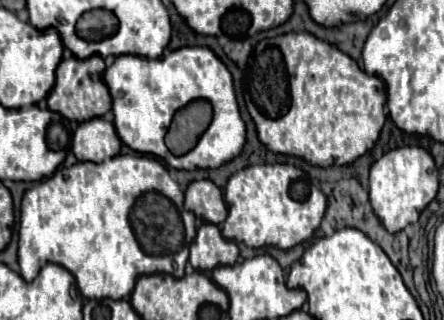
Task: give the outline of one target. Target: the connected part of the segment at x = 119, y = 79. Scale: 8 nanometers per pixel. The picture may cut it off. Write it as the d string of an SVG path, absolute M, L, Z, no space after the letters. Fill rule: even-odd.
M180 47L162 59L120 55L114 65L106 69L104 81L112 95L114 127L120 139L138 153L160 157L174 169L192 171L216 169L234 159L244 147L246 127L238 111L232 75L208 47ZM196 99L204 99L212 105L212 121L192 151L174 157L164 145L170 119L176 109L182 109Z

